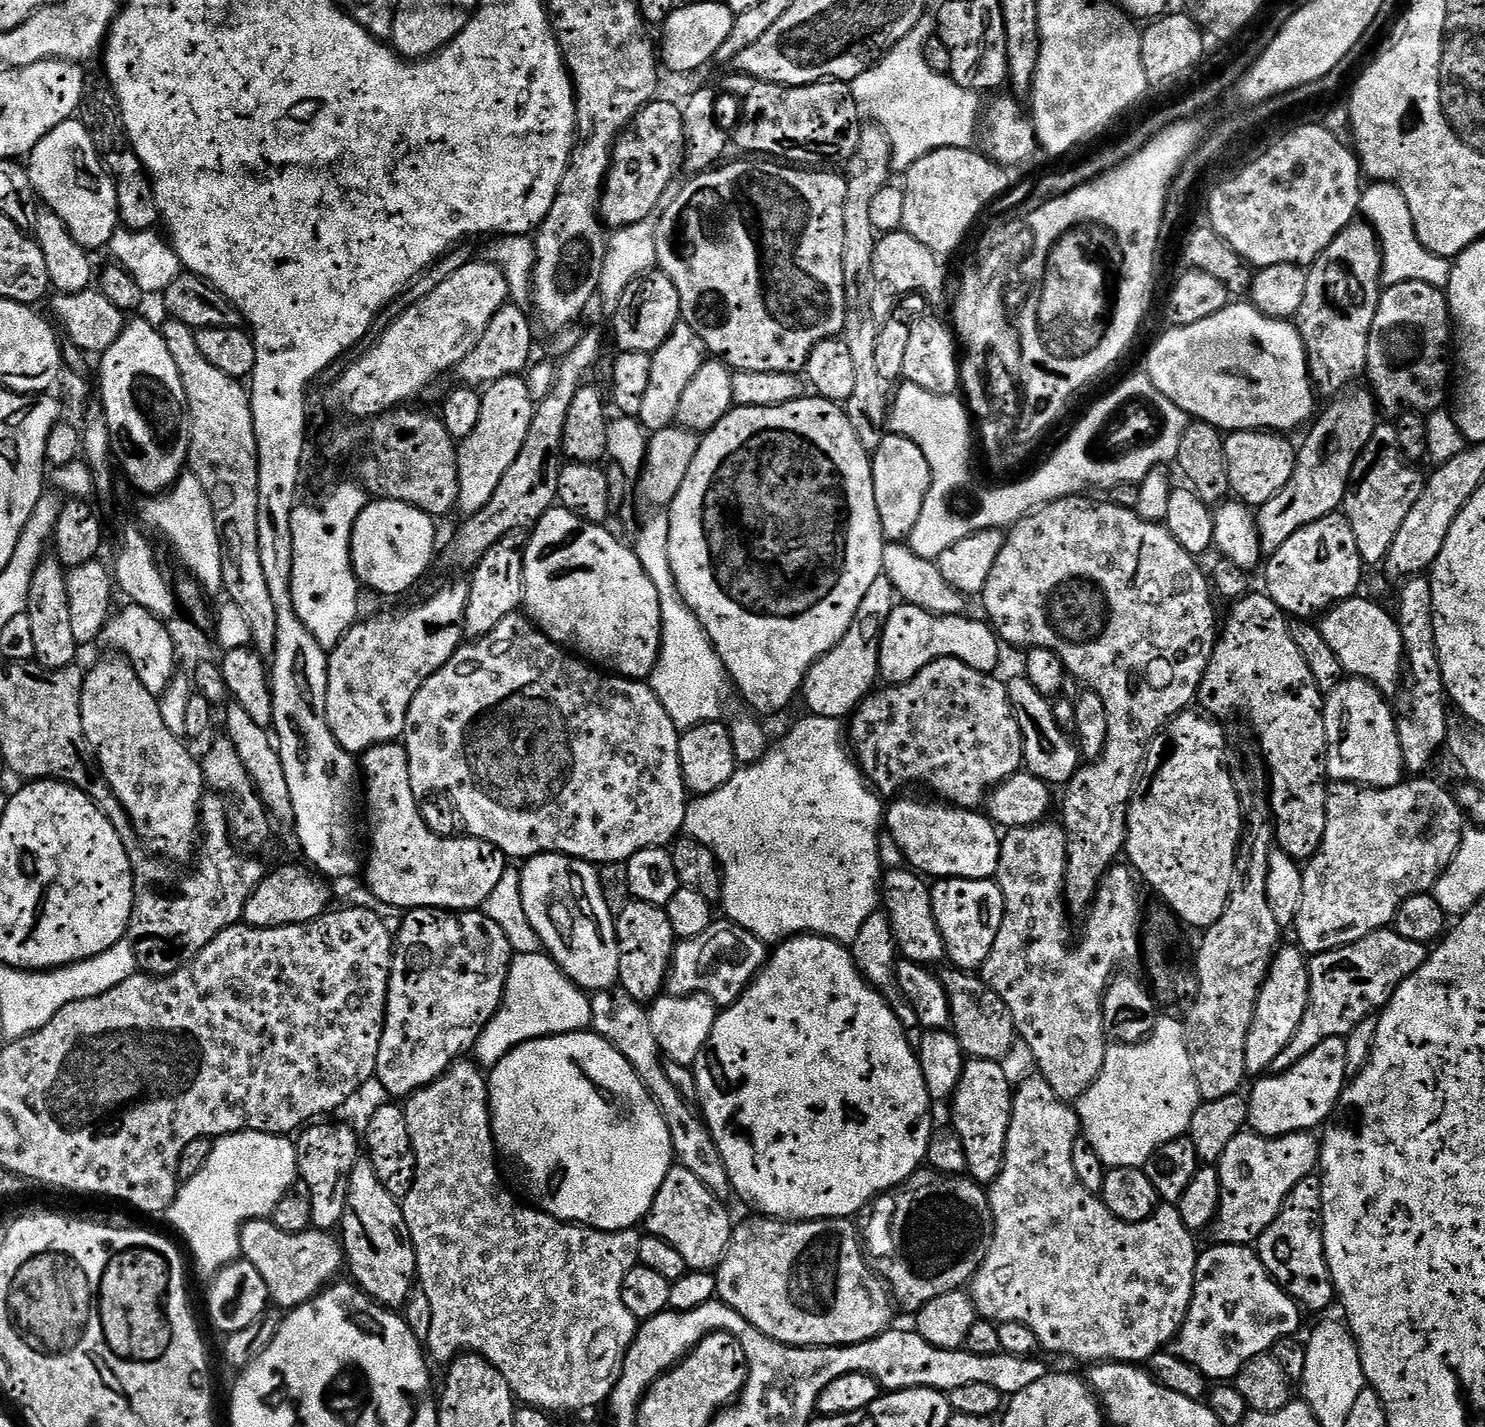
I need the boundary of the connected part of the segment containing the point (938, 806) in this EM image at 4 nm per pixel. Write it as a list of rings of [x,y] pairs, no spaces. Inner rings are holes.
[[[897,799],[886,812],[886,826],[900,834],[898,844],[913,871],[932,876],[931,879],[989,880],[995,877],[1000,864],[1000,834],[997,825],[985,814],[971,809],[959,809],[942,802],[926,806]]]

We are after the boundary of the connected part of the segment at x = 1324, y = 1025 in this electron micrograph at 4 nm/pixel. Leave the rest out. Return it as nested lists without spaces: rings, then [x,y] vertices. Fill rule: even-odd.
[[[1347,944],[1344,948],[1336,948],[1333,952],[1322,952],[1311,957],[1308,965],[1308,977],[1310,978],[1310,994],[1308,995],[1308,1009],[1302,1018],[1302,1022],[1295,1032],[1294,1038],[1282,1050],[1280,1054],[1273,1060],[1271,1071],[1279,1074],[1290,1070],[1302,1058],[1306,1058],[1306,1054],[1310,1054],[1310,1050],[1314,1050],[1326,1038],[1351,1037],[1351,1032],[1367,1018],[1368,1015],[1379,1013],[1380,1000],[1386,998],[1384,996],[1384,982],[1388,984],[1388,980],[1384,980],[1384,976],[1370,976],[1370,964],[1354,964],[1354,946]]]

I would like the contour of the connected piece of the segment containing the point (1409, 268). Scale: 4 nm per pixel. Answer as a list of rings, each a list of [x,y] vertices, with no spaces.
[[[1399,190],[1393,193],[1393,196],[1372,196],[1369,200],[1367,197],[1362,208],[1363,215],[1368,215],[1365,216],[1367,223],[1375,228],[1376,235],[1380,238],[1380,249],[1384,254],[1383,283],[1401,284],[1413,280],[1433,284],[1434,287],[1443,289],[1448,282],[1449,261],[1425,248],[1423,239],[1418,238],[1418,224],[1412,218],[1404,193]]]

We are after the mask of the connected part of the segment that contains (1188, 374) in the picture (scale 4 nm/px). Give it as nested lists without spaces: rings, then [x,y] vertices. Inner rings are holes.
[[[1230,302],[1217,314],[1199,322],[1169,329],[1165,336],[1157,338],[1156,344],[1149,350],[1144,368],[1157,391],[1188,413],[1189,417],[1224,434],[1257,430],[1292,434],[1288,432],[1302,427],[1304,423],[1307,425],[1313,419],[1318,396],[1308,374],[1308,355],[1295,323],[1269,318],[1250,302]]]

